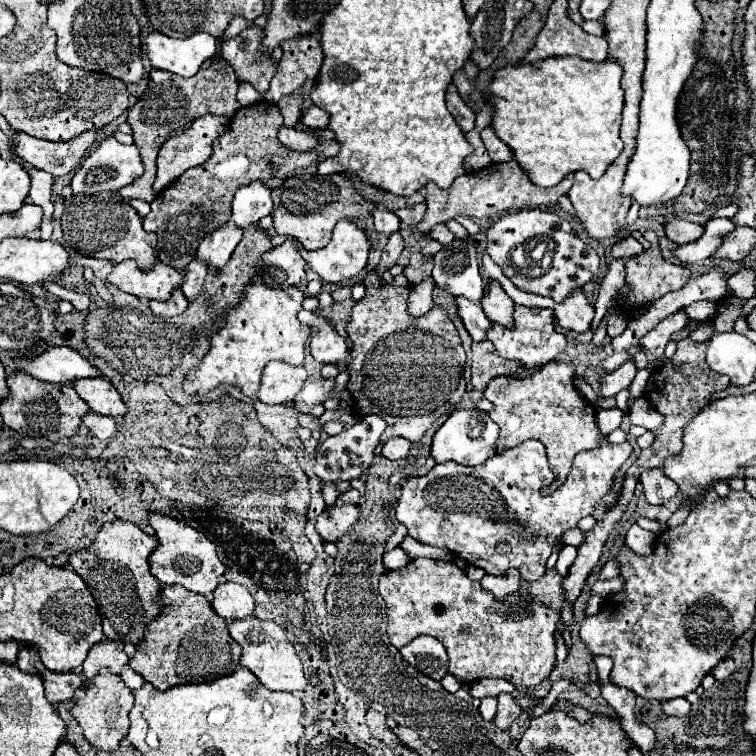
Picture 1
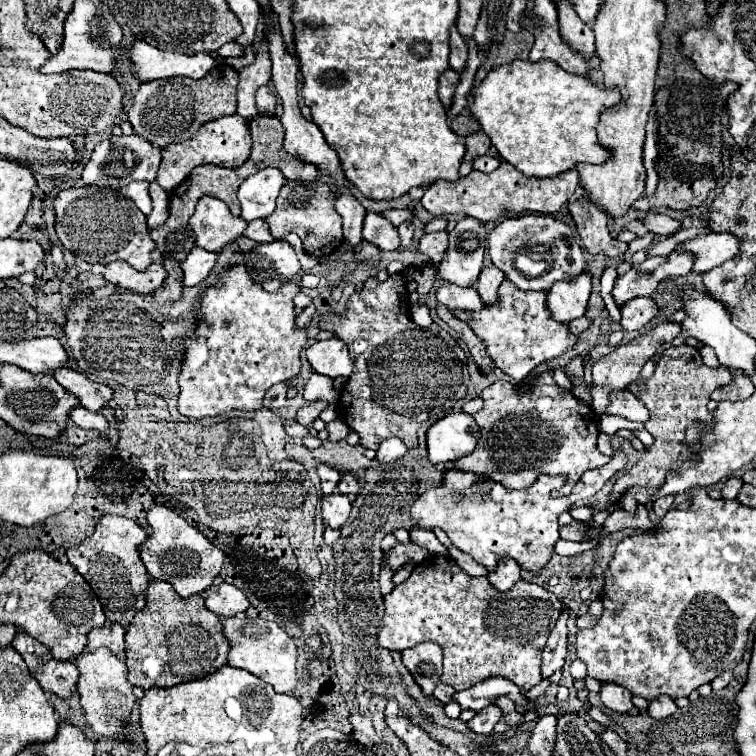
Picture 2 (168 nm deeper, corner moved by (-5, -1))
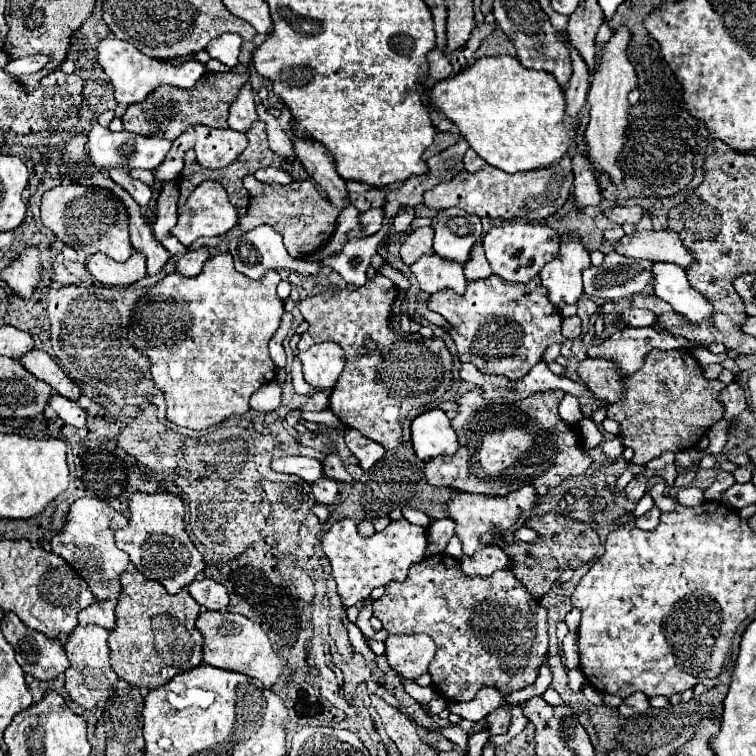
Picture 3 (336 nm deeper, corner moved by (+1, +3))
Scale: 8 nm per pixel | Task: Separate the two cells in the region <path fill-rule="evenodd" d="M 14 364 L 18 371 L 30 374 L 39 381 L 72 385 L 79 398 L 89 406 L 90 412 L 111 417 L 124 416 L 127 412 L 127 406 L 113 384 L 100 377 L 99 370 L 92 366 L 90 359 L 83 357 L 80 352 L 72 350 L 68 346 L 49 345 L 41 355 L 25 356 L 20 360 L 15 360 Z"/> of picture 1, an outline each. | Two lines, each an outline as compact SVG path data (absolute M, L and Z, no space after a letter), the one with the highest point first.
M49 345L41 355L25 356L15 360L18 371L30 374L39 381L69 384L75 378L100 377L90 359L68 346Z
M103 377L75 378L71 385L79 398L89 406L90 412L111 417L124 416L127 412L127 406L117 389Z

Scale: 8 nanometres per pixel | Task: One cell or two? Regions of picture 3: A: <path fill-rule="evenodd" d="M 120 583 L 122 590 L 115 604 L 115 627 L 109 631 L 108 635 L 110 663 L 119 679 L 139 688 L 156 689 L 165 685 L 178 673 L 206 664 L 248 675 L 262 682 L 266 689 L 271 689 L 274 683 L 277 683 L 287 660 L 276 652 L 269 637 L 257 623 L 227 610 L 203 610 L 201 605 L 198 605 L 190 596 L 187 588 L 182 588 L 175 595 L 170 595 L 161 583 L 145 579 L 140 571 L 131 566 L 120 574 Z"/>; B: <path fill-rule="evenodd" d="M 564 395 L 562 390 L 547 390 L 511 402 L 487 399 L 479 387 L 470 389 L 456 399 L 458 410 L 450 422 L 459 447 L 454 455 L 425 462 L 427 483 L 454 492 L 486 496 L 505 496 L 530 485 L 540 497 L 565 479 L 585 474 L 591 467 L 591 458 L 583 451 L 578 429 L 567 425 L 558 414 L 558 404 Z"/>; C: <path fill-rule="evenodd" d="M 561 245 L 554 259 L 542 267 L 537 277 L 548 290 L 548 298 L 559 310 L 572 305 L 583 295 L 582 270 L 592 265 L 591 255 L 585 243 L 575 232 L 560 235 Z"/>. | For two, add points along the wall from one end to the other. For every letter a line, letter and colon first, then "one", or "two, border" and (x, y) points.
A: two, border (202, 609), (194, 619), (194, 625), (201, 633), (203, 663)
B: one
C: one

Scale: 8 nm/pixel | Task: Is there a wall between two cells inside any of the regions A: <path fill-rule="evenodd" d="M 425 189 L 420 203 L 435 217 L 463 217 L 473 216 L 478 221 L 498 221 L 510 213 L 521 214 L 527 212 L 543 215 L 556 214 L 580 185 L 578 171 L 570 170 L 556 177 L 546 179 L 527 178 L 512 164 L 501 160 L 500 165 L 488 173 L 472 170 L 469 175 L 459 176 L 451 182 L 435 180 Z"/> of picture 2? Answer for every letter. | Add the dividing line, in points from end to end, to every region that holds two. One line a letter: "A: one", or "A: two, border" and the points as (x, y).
A: one

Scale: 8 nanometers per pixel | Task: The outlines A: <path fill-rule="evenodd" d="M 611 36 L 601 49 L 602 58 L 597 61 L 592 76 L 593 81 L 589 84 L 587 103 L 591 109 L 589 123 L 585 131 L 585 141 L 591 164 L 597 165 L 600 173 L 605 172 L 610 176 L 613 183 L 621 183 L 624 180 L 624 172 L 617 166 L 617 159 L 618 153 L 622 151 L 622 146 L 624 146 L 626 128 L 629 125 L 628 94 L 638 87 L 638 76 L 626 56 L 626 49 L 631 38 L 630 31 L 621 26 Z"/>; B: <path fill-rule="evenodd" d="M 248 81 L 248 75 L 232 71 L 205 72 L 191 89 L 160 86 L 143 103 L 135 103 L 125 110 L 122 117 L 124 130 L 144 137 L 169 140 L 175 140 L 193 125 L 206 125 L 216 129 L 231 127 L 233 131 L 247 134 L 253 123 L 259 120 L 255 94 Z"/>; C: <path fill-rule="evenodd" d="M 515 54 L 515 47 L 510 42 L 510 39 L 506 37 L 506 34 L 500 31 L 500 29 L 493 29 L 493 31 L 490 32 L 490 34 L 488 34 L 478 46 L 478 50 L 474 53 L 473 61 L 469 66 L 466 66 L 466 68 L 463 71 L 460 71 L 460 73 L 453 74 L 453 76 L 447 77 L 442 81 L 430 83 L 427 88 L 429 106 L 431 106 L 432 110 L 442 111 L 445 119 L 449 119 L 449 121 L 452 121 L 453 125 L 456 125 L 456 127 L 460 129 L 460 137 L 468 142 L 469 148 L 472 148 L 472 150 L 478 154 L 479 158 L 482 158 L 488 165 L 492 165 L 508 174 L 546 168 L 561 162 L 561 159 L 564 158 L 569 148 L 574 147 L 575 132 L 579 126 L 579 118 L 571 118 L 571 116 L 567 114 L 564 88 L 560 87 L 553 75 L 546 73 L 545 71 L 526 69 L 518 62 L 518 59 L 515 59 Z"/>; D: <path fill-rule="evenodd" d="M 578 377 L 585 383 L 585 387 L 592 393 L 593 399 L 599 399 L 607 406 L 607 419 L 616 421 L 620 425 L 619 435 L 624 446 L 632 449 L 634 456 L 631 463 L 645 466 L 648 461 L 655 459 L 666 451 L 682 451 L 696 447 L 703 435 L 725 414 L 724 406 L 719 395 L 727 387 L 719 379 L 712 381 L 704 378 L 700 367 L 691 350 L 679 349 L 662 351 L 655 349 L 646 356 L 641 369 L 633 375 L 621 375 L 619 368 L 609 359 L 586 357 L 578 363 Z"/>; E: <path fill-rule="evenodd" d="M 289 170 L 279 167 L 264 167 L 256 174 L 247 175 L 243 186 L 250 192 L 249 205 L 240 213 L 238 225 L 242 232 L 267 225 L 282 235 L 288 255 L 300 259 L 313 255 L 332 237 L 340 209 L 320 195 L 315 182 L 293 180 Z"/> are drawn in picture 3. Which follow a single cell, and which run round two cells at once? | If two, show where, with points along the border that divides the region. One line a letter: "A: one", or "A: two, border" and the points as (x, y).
A: one
B: two, border (247, 81), (239, 89), (235, 99), (229, 106), (226, 121), (229, 126)
C: two, border (514, 57), (510, 54), (495, 54), (481, 56), (473, 61)
D: two, border (625, 376), (622, 397), (607, 406)
E: two, border (253, 174), (255, 178), (264, 183), (286, 184), (292, 181)

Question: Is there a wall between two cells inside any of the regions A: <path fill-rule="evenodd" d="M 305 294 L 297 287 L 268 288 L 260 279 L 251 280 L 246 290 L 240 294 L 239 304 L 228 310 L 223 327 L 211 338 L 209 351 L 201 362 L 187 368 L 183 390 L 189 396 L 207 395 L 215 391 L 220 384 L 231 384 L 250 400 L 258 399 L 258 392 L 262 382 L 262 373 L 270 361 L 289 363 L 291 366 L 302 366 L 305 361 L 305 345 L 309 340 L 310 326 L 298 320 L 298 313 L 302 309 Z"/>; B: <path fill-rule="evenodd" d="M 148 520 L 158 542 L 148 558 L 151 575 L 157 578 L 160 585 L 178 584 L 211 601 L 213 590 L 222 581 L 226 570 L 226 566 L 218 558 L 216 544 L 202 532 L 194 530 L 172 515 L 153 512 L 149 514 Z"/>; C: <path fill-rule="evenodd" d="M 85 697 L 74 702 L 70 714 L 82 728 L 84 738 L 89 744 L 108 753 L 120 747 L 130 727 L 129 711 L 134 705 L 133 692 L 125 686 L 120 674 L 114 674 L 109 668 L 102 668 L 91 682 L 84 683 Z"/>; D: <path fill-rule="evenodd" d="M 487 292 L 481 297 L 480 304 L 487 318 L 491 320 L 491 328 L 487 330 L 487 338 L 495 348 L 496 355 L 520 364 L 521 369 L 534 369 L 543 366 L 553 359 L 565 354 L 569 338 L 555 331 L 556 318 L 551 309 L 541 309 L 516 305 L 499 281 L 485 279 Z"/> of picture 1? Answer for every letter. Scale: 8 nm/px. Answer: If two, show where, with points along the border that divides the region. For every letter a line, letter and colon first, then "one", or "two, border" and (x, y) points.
A: one
B: one
C: one
D: two, border (516, 305), (513, 308), (510, 325), (503, 325), (498, 322), (492, 323)

